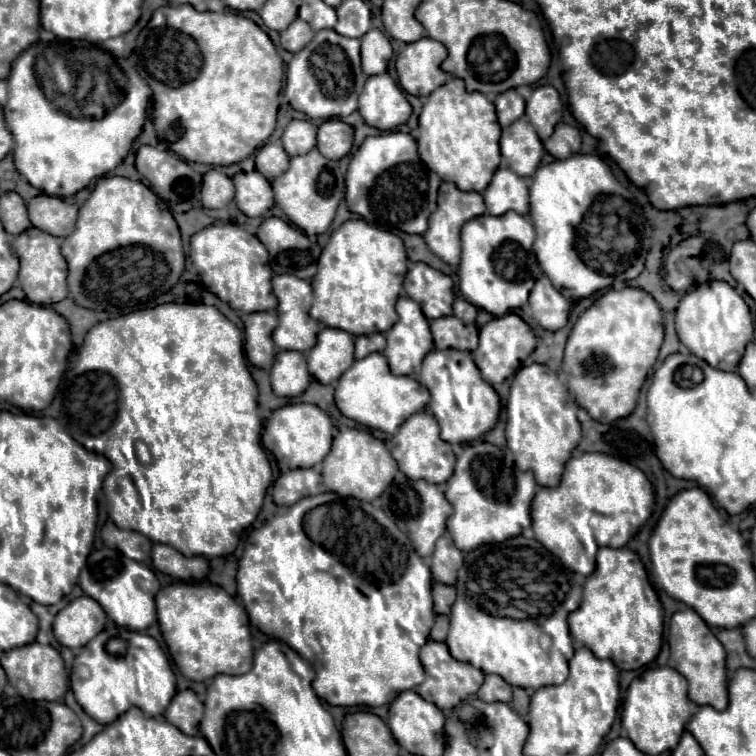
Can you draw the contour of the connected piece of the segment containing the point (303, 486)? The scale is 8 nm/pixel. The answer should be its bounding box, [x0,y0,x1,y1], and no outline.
[272,468,320,506]

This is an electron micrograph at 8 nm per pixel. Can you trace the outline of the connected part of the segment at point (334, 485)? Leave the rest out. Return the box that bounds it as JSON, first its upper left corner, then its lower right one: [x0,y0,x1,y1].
[322,428,398,502]

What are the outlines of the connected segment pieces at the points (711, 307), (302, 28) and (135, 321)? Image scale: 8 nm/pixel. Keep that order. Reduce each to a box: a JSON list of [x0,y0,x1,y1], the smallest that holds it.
[[676,280,754,370],[280,18,314,52],[64,302,272,558]]

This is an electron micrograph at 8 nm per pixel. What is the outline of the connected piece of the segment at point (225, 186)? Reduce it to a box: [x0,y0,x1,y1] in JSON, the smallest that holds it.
[202,170,234,208]

